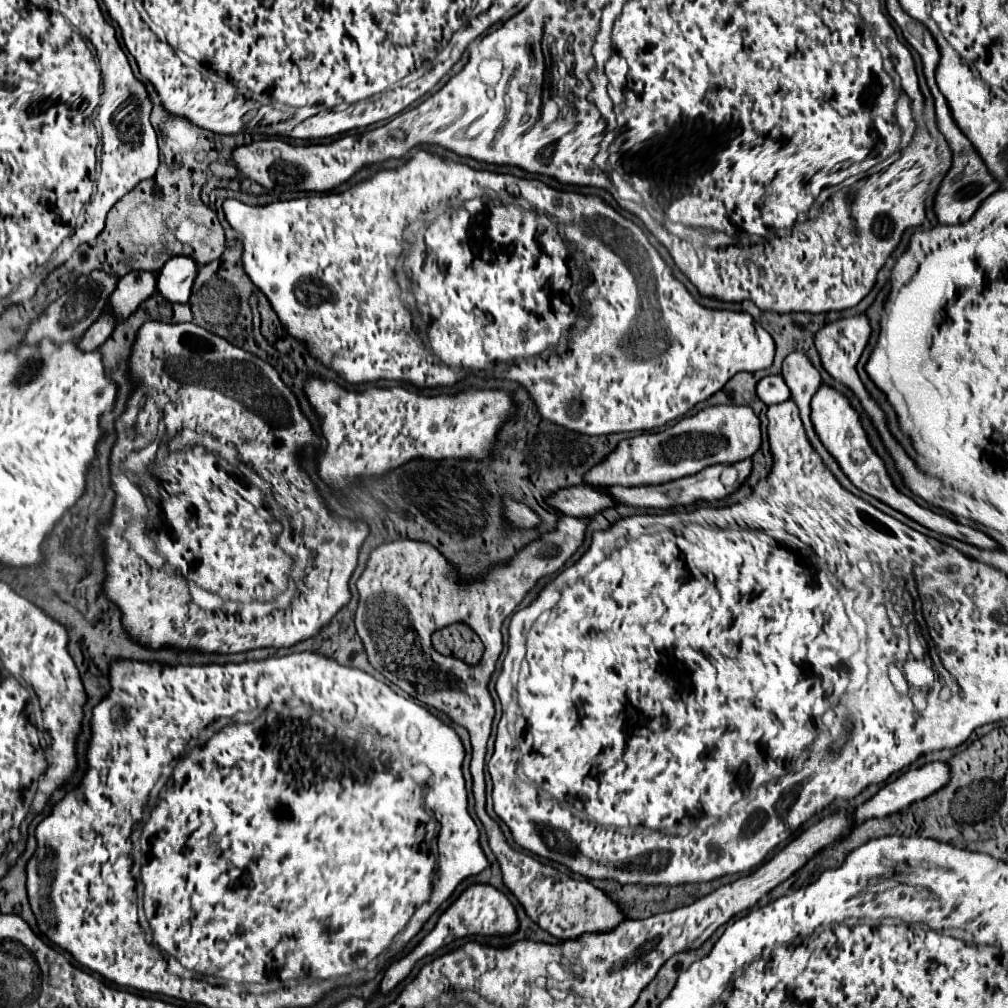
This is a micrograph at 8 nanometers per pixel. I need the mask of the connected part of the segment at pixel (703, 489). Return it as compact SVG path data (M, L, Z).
M744 459L740 463L734 465L738 469L738 483L734 487L724 487L720 483L720 473L722 473L722 465L712 465L708 469L702 469L700 473L692 475L692 477L682 477L682 479L676 479L676 481L670 481L670 483L664 483L664 485L640 485L640 487L608 487L606 491L616 497L616 501L620 501L622 505L634 505L634 507L662 507L662 509L670 509L670 507L686 507L686 505L692 505L696 501L718 501L718 499L724 499L726 495L734 493L744 481L746 477L750 475L752 471L752 461L750 459Z

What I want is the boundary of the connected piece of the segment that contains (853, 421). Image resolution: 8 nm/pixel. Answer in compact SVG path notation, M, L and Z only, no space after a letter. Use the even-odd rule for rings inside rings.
M822 385L816 395L812 397L812 423L814 423L814 429L820 437L820 441L824 443L824 447L830 451L830 455L838 461L838 465L842 467L842 471L848 475L848 479L864 493L880 499L882 503L894 507L896 511L902 511L904 515L908 515L910 519L922 523L924 527L928 529L934 529L942 535L948 535L948 537L954 537L954 539L960 539L960 541L968 541L972 545L978 545L982 549L998 549L1000 543L994 541L990 535L986 535L984 531L980 529L974 529L970 525L960 525L958 521L954 521L952 517L948 515L940 515L932 509L926 509L926 507L920 507L914 499L906 497L904 493L900 493L886 467L884 467L884 461L876 455L874 447L870 445L868 437L866 437L866 431L862 429L862 423L860 423L860 415L858 411L850 405L850 401L846 399L846 395L842 395L840 391L828 387L828 385Z

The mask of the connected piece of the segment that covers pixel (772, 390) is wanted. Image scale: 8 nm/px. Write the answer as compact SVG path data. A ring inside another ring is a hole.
M768 375L758 383L758 397L766 403L766 405L774 405L774 403L782 403L790 399L790 389L786 385L786 381L782 379L782 375Z

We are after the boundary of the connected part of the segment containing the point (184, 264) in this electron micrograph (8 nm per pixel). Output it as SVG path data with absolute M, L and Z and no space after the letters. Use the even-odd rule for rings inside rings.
M172 257L170 261L166 261L158 275L158 293L170 303L186 303L196 273L198 265L196 261L192 261L192 257Z

